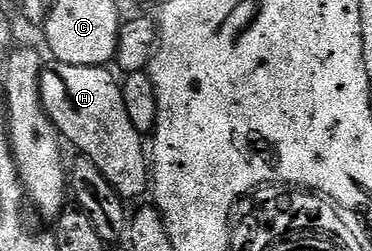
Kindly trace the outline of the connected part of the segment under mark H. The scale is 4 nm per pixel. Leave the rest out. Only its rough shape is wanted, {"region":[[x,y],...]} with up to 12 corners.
{"region":[[55,61],[41,107],[122,199],[151,186],[142,131],[105,66]]}

